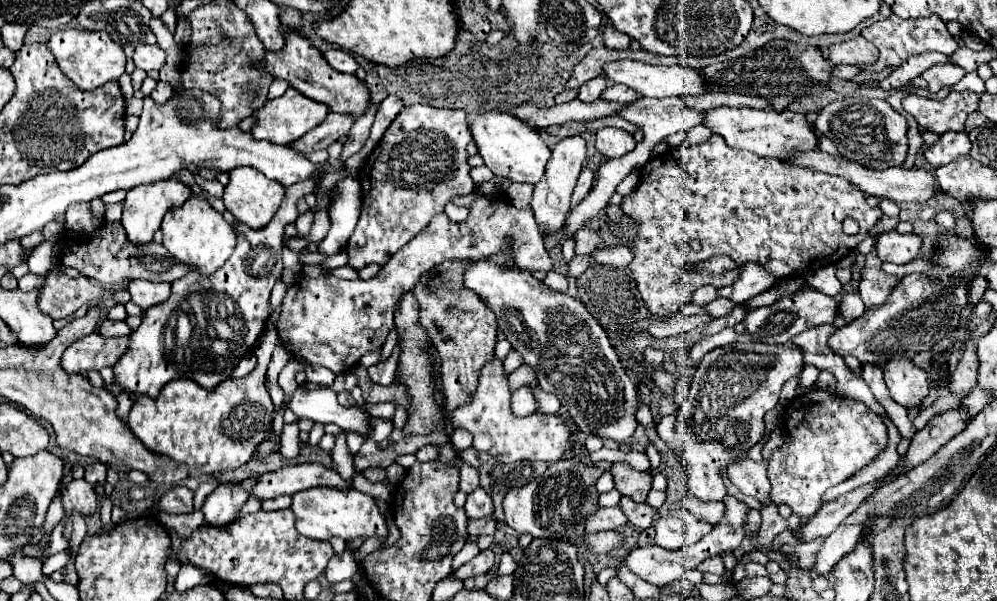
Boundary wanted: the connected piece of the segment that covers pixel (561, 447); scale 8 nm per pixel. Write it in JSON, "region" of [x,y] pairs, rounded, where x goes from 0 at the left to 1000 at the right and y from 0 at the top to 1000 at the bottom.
{"region":[[[493,594],[481,617],[483,621],[479,624],[479,641],[477,651],[471,657],[471,667],[453,684],[455,714],[473,720],[475,747],[493,757],[502,770],[516,770],[524,764],[542,764],[548,770],[556,770],[564,764],[568,747],[572,747],[572,710],[562,694],[540,684],[530,694],[518,694],[512,674],[514,654],[504,597]]]}

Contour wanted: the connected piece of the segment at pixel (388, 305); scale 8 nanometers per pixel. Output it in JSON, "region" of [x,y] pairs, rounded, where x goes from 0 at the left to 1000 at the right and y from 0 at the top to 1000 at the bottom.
{"region":[[[487,324],[473,338],[471,361],[465,371],[455,371],[445,354],[435,361],[427,384],[415,394],[407,414],[395,421],[395,428],[383,441],[381,454],[369,468],[345,468],[333,458],[321,458],[317,464],[299,461],[285,494],[283,521],[277,537],[279,561],[301,601],[329,611],[335,621],[347,617],[359,604],[367,584],[383,577],[389,551],[395,547],[395,507],[419,471],[425,451],[451,431],[489,428],[506,411],[506,398],[514,398],[514,428],[526,451],[550,454],[556,448],[556,434],[546,414],[536,354],[532,348],[518,348],[504,324]]]}

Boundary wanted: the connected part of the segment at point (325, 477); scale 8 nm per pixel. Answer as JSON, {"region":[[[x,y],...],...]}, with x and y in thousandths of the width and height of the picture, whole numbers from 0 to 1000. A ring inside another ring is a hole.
{"region":[[[293,770],[261,790],[251,824],[259,830],[273,830],[279,824],[295,824],[313,810],[351,810],[351,804],[343,800],[337,784],[327,780],[321,770]]]}

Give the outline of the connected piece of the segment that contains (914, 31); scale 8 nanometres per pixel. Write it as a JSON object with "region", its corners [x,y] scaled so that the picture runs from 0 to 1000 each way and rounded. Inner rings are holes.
{"region":[[[893,25],[891,32],[885,32],[881,38],[875,38],[869,48],[865,48],[865,58],[871,68],[875,68],[879,75],[879,82],[883,85],[879,105],[867,108],[867,118],[873,118],[873,121],[883,121],[889,111],[901,111],[909,98],[913,98],[917,92],[925,92],[929,85],[943,85],[947,92],[955,92],[961,78],[957,62],[949,48],[949,38],[943,28],[937,28],[937,25],[925,28],[925,32],[903,32],[899,25]]]}

